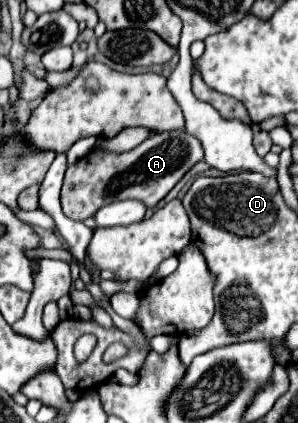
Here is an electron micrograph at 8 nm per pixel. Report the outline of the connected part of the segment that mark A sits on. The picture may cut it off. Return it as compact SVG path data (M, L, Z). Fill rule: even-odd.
M185 130L151 134L143 144L123 154L101 152L95 148L67 168L63 180L63 212L71 220L85 220L99 208L127 198L137 198L153 208L199 160L203 160L201 142Z

